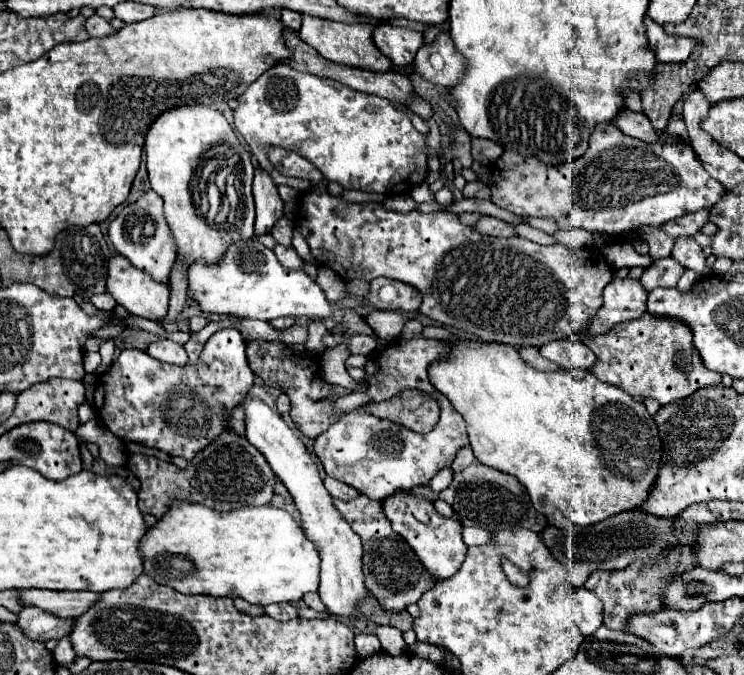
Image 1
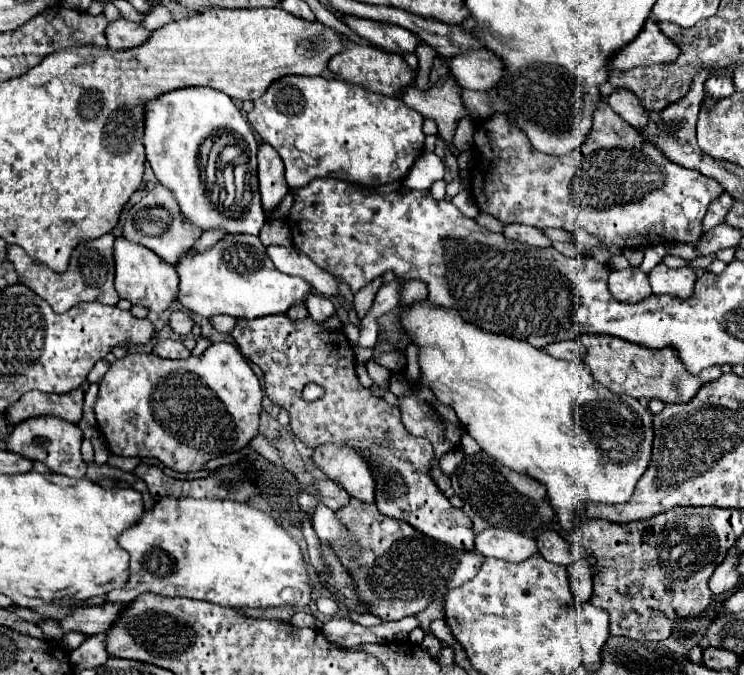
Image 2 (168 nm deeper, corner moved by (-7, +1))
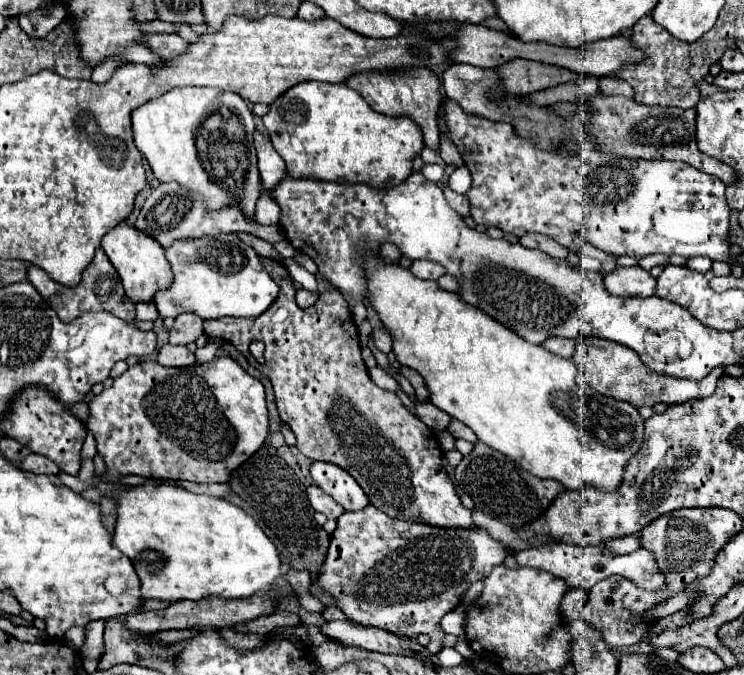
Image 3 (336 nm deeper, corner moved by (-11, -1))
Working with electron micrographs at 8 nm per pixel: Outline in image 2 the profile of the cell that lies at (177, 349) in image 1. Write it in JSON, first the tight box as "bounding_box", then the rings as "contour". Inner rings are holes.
{"bounding_box":[153,340,191,358],"contour":[[[161,340],[155,344],[153,354],[161,358],[189,358],[191,356],[191,352],[183,346],[181,340]]]}

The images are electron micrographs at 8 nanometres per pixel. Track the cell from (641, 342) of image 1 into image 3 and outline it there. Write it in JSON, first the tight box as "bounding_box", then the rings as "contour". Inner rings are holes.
{"bounding_box":[575,338,723,408],"contour":[[[581,338],[575,350],[575,364],[579,368],[579,384],[587,384],[597,392],[603,392],[605,396],[615,396],[619,400],[625,400],[629,404],[633,404],[635,408],[641,406],[653,406],[657,402],[665,402],[665,404],[683,404],[689,400],[699,400],[699,398],[707,398],[715,392],[715,386],[719,382],[719,378],[723,376],[723,368],[715,368],[711,372],[711,376],[699,380],[699,382],[691,382],[691,380],[683,380],[683,378],[675,378],[675,376],[661,376],[655,374],[653,370],[647,370],[647,366],[643,366],[641,358],[635,354],[635,350],[605,340],[605,338]]]}

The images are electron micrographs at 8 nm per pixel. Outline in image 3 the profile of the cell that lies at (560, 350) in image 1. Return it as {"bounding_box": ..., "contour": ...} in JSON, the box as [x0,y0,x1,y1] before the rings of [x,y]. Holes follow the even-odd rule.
{"bounding_box":[543,338,577,358],"contour":[[[549,338],[547,342],[543,342],[543,348],[547,348],[549,352],[561,358],[573,358],[575,346],[577,346],[577,340],[569,340],[569,338]]]}

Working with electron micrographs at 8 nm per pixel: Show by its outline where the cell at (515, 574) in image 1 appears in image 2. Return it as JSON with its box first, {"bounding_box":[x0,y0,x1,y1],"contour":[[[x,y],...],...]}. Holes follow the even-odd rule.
{"bounding_box":[475,528,537,562],"contour":[[[489,528],[475,538],[475,550],[507,562],[523,562],[531,554],[537,554],[537,542],[519,532]]]}

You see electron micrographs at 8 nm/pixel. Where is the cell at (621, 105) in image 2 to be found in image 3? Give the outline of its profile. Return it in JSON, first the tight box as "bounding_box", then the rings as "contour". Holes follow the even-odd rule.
{"bounding_box":[599,76,633,98],"contour":[[[607,76],[607,78],[601,78],[599,80],[599,86],[601,86],[601,94],[603,96],[625,96],[625,98],[633,98],[633,88],[631,84],[615,78],[615,76]]]}

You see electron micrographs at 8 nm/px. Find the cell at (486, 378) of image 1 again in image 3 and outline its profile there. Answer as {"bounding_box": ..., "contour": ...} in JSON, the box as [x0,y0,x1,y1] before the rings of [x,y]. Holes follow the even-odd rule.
{"bounding_box":[369,256,645,494],"contour":[[[379,256],[375,260],[375,266],[371,266],[369,302],[391,332],[393,352],[399,364],[423,376],[431,404],[461,420],[483,444],[509,456],[537,478],[553,478],[567,490],[583,486],[593,486],[609,494],[619,490],[627,462],[641,450],[645,440],[645,420],[635,406],[603,396],[589,386],[579,386],[579,370],[573,360],[559,358],[543,346],[525,342],[493,318],[487,318],[487,314],[479,314],[473,306],[459,302],[455,292],[439,290],[435,282],[423,282],[401,266],[383,264]]]}

